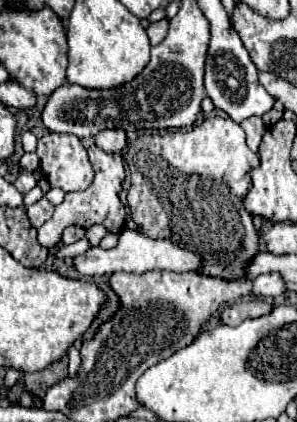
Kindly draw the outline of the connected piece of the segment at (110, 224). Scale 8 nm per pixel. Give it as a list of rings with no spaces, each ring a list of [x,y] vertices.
[[[89,146],[89,160],[91,166],[95,170],[95,178],[91,182],[91,186],[87,190],[79,190],[79,192],[67,192],[65,200],[55,206],[55,214],[51,220],[47,220],[39,232],[39,244],[45,248],[53,248],[59,240],[63,230],[69,224],[79,224],[83,228],[91,228],[93,224],[103,224],[109,232],[121,232],[123,230],[123,222],[125,222],[125,206],[119,200],[119,192],[121,192],[121,184],[125,180],[125,168],[123,168],[123,158],[121,154],[109,154],[105,150],[99,150],[97,146]]]

